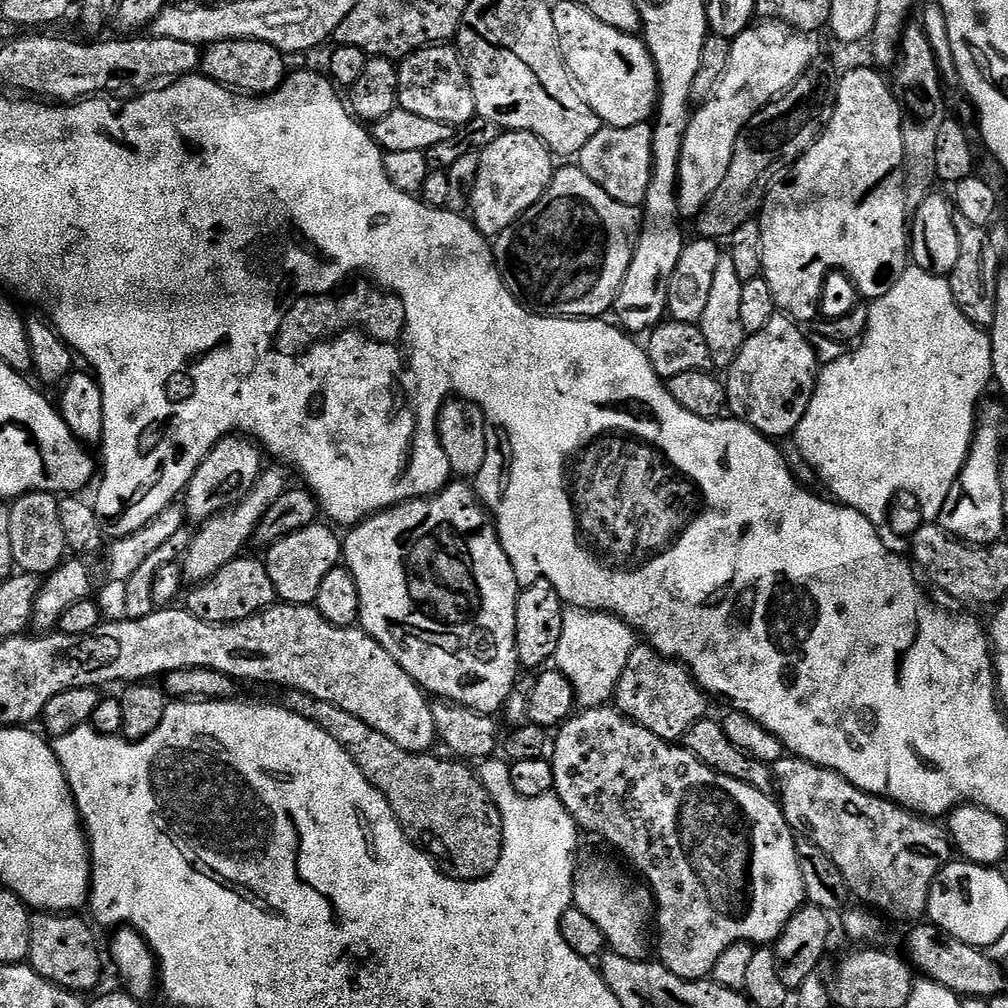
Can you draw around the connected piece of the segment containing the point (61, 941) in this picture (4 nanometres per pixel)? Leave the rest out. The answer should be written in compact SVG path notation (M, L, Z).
M37 911L30 922L30 950L27 963L42 978L70 993L95 993L95 988L104 976L104 960L100 957L100 944L96 941L97 929L89 924L80 914Z

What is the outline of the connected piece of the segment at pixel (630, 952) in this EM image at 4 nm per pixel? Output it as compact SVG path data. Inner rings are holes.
M592 856L589 860L579 861L574 886L572 887L572 898L574 906L586 914L586 918L594 921L594 926L602 930L605 945L611 951L622 954L622 958L631 960L644 960L648 952L648 940L650 944L650 932L644 929L644 924L651 925L654 920L654 897L651 888L645 886L639 879L631 880L626 873L620 872L620 868L612 860L604 856Z

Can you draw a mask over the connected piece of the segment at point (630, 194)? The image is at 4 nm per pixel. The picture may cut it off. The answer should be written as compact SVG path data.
M651 123L638 126L626 126L625 128L609 128L601 126L598 134L582 146L578 157L578 166L610 198L622 202L626 206L639 209L646 198L646 190L650 190L650 178L652 177L652 137L653 125Z

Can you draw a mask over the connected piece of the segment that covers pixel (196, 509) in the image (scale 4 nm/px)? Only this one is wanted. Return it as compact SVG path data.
M243 434L224 436L206 454L202 466L194 474L194 478L188 483L186 497L183 499L184 511L189 521L203 522L214 518L219 512L225 512L243 500L256 486L262 471L262 448L259 443L253 442Z

